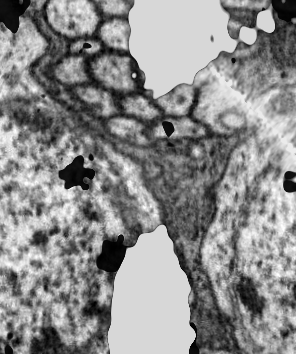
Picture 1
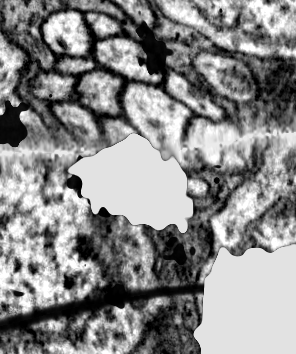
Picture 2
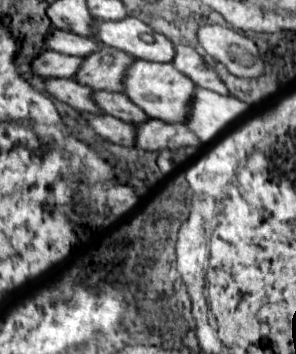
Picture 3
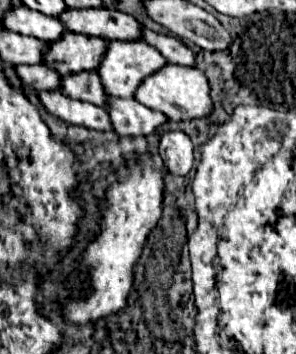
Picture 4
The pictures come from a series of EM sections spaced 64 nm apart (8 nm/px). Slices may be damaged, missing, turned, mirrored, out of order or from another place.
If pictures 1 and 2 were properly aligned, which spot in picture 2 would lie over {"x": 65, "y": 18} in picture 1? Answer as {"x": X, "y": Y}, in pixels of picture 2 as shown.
{"x": 65, "y": 38}

